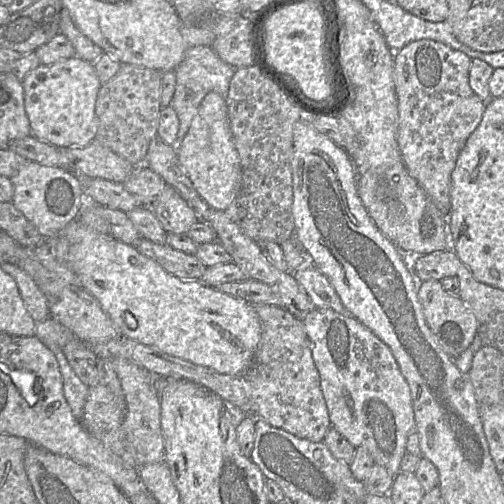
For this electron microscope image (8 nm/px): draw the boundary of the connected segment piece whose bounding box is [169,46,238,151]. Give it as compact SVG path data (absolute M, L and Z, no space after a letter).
M209 46L187 47L184 56L179 65L174 69L176 75L176 84L173 98L169 104L172 107L179 120L179 129L177 137L172 147L177 150L183 138L187 134L194 116L197 114L198 108L203 98L209 92L217 92L226 99L230 81L238 68L225 63Z

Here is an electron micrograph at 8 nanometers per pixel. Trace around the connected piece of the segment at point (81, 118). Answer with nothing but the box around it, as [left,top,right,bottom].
[22,57,101,148]

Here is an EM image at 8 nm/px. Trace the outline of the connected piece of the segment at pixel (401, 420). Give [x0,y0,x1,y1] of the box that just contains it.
[302,308,416,477]

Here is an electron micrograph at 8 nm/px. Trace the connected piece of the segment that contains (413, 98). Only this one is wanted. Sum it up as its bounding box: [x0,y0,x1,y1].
[394,39,486,217]

